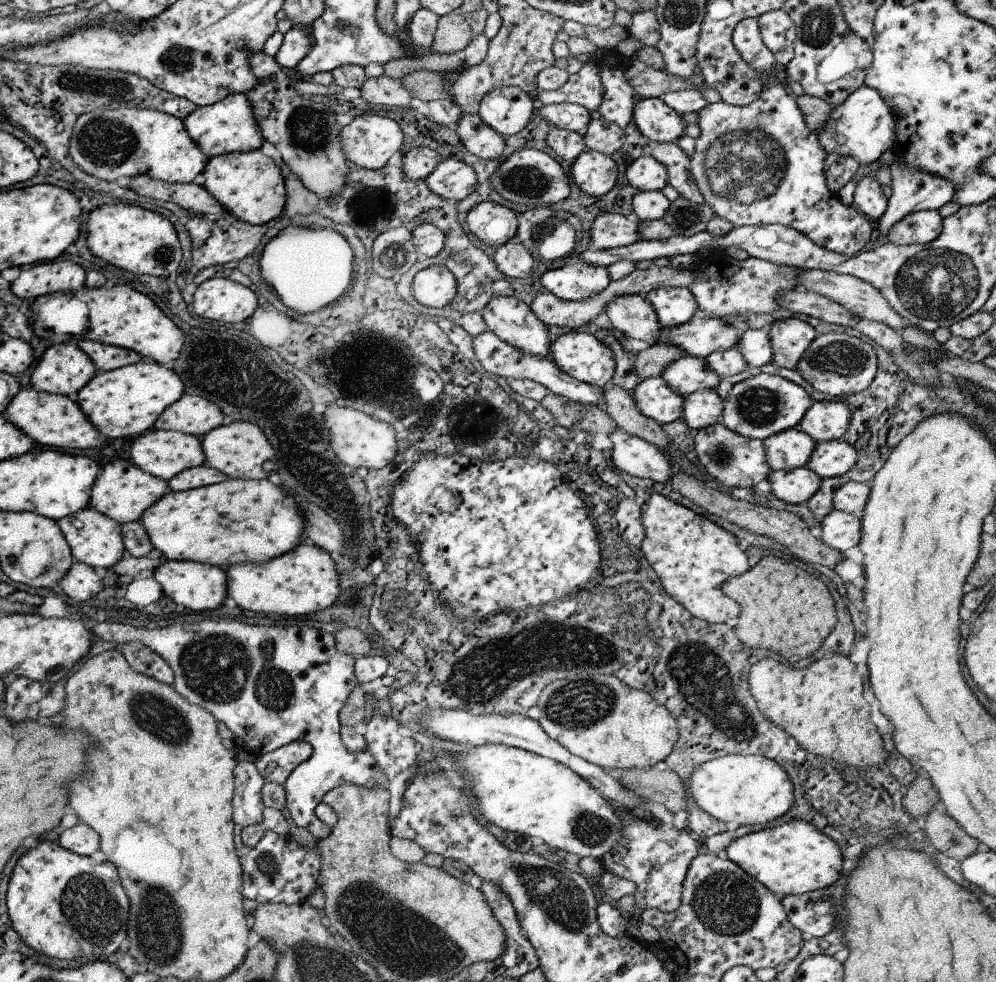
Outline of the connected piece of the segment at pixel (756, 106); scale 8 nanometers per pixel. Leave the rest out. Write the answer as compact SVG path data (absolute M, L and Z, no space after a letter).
M756 19L742 20L734 28L732 41L742 60L754 68L764 88L758 100L752 100L746 106L732 106L721 101L707 105L698 112L700 136L695 139L696 152L690 157L690 174L704 201L716 212L717 217L728 220L734 227L780 224L800 232L813 244L829 252L845 256L860 253L866 244L876 238L876 224L854 208L842 204L839 196L828 188L824 176L826 150L820 146L817 134L806 126L796 98L786 92L785 82L780 82L778 62L762 41Z

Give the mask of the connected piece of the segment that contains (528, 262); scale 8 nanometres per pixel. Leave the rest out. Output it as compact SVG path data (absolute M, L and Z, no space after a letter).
M516 237L500 246L492 258L500 272L513 280L531 276L536 261Z

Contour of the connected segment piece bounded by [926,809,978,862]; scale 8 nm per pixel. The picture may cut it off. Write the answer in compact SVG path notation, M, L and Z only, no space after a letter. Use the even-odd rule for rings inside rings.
M932 809L926 816L926 832L936 850L962 862L978 848L976 838L968 836L954 818Z

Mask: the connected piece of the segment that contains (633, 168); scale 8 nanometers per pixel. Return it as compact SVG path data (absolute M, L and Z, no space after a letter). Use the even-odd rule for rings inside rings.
M640 156L626 170L626 178L640 191L662 191L669 184L668 172L662 162L652 156Z

